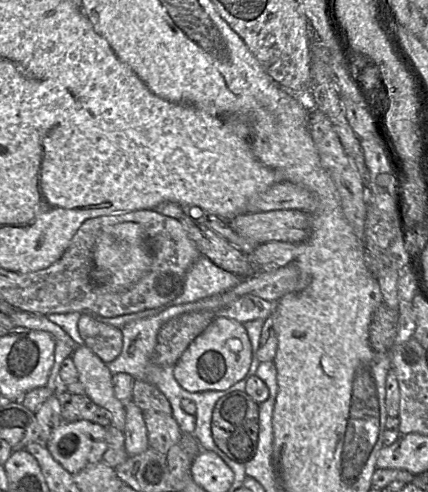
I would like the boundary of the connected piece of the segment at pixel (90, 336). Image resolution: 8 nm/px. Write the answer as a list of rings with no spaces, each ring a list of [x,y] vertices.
[[[87,314],[79,318],[77,328],[84,345],[104,363],[112,362],[121,353],[123,335],[120,329],[99,322]]]

